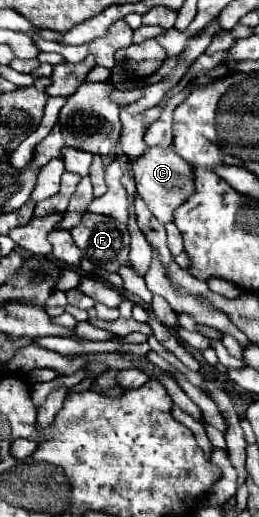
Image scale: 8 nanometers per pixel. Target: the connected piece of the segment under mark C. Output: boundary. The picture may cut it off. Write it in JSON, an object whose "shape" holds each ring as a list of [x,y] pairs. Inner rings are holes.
{"shape":[[[147,148],[147,152],[137,158],[133,170],[135,170],[137,194],[145,200],[151,214],[161,224],[173,222],[175,208],[181,206],[195,190],[191,164],[187,164],[183,158],[179,158],[171,148]]]}

